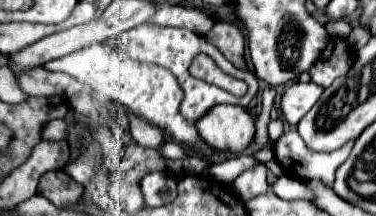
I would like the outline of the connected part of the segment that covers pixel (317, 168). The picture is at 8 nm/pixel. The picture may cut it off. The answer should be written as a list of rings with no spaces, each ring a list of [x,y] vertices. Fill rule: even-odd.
[[[289,132],[275,142],[273,152],[285,174],[291,174],[293,178],[317,178],[331,186],[337,166],[345,162],[351,148],[353,142],[347,142],[347,146],[335,152],[313,152],[305,146],[299,134]]]

